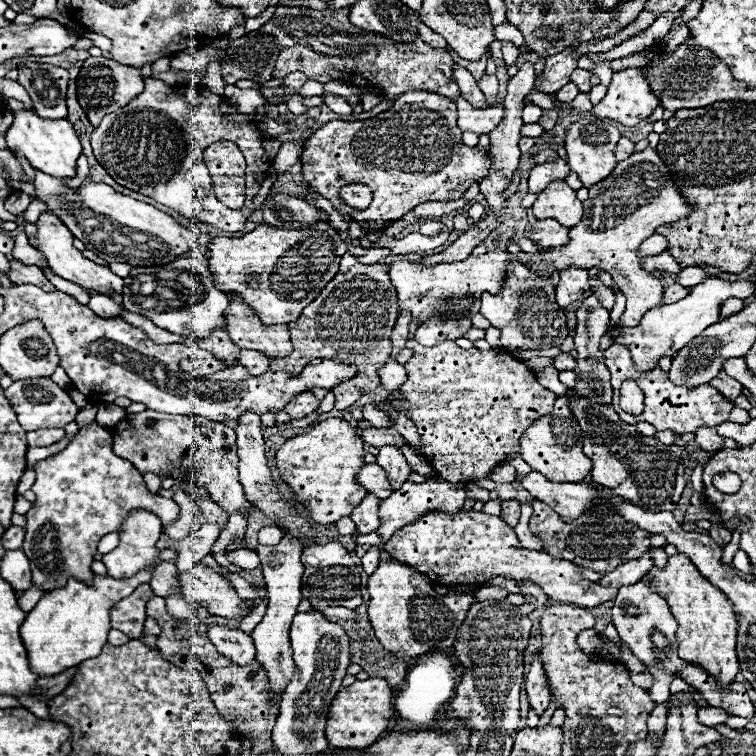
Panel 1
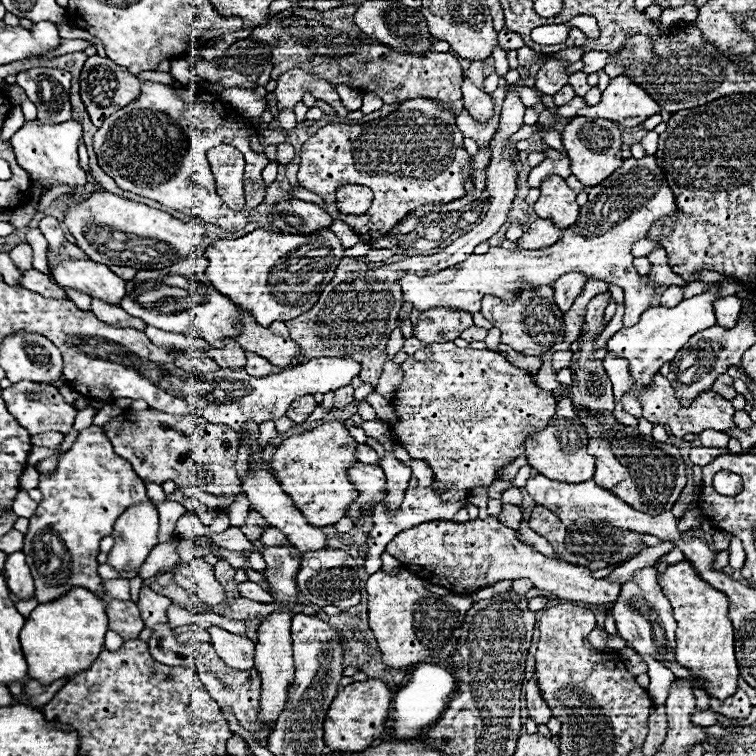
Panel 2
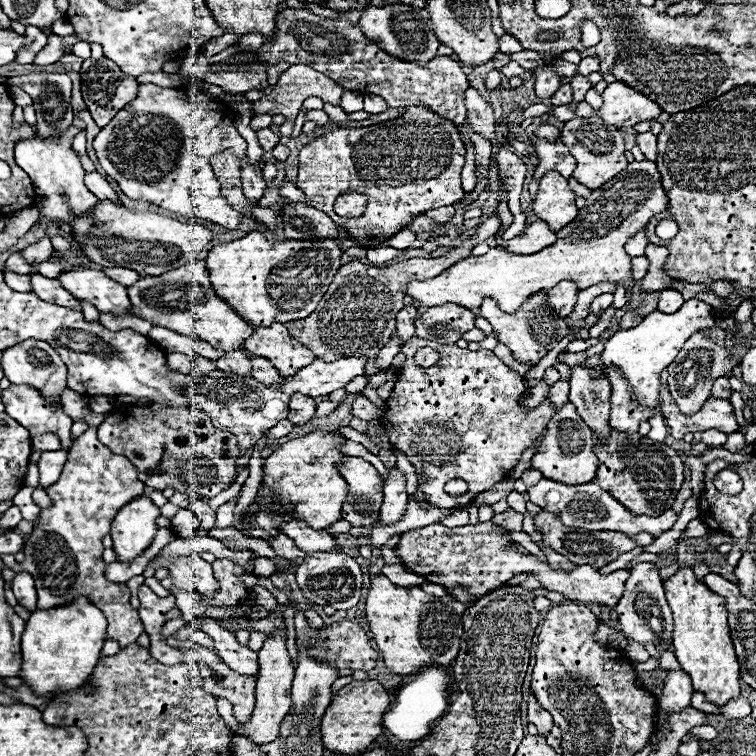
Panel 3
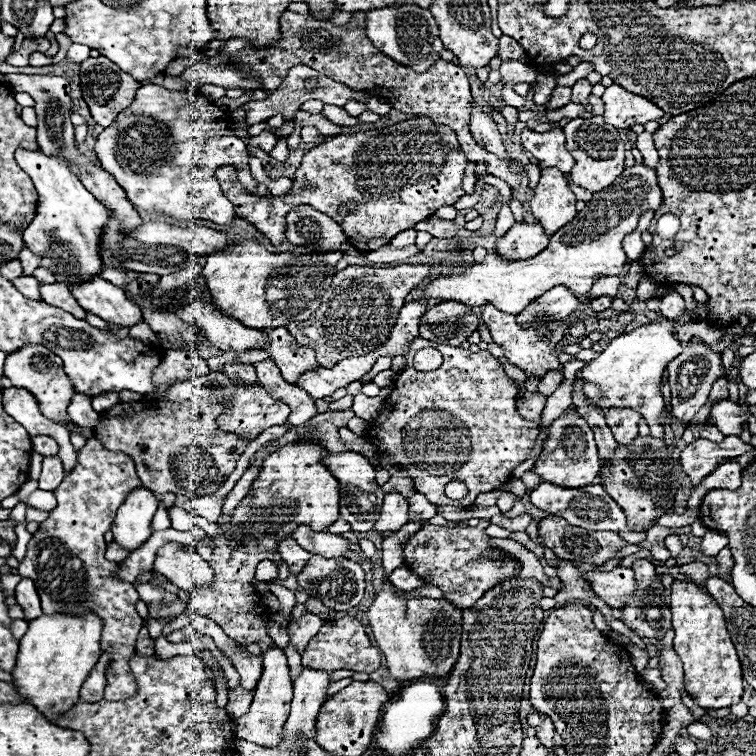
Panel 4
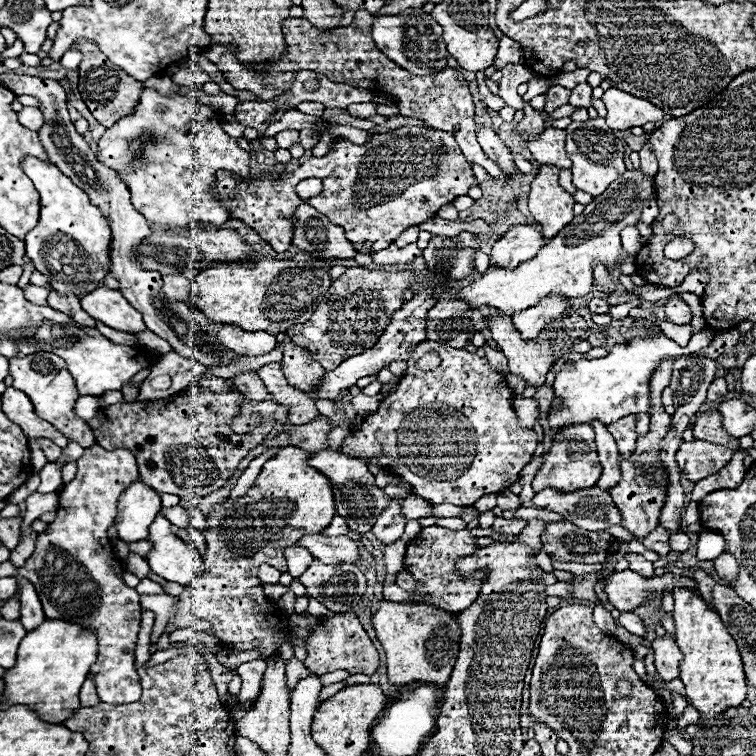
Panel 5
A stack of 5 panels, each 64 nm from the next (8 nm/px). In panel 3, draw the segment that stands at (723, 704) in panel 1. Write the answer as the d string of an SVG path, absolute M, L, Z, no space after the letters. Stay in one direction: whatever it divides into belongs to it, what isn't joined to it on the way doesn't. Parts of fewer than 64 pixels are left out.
M740 696L738 700L730 700L726 706L720 706L720 708L726 718L746 718L750 716L750 710L752 710L752 706L746 702L744 696Z

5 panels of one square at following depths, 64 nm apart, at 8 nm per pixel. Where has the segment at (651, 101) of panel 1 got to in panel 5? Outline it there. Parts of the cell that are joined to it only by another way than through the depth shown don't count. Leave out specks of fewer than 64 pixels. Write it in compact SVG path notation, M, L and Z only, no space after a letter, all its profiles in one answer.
M610 88L604 92L604 104L608 108L606 124L612 130L630 130L648 122L660 122L666 112L644 98L636 98L622 90Z

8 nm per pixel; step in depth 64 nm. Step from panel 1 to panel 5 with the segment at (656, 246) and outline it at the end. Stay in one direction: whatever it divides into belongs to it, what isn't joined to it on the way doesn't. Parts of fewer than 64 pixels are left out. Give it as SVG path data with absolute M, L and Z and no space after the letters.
M626 226L622 230L622 246L624 246L624 250L630 256L634 256L642 248L642 244L638 242L638 238L640 238L640 234L638 234L638 228L636 226Z

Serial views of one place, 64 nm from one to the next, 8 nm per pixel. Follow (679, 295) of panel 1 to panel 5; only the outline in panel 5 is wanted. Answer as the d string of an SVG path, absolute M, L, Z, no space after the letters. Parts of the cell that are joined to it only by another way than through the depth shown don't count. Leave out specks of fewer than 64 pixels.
M672 298L664 304L664 310L666 310L666 318L672 322L672 324L678 324L678 326L684 326L692 320L692 310L690 306L680 300L680 298Z

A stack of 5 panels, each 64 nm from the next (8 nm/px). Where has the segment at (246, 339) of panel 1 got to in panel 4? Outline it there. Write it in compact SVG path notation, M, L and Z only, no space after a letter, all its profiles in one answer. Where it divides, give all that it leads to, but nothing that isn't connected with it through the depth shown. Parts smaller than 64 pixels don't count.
M276 328L266 334L270 336L270 346L266 348L266 352L272 354L272 360L280 368L286 382L296 384L302 374L316 370L316 366L320 366L314 356L314 350L298 346L294 338L290 338L286 328Z

